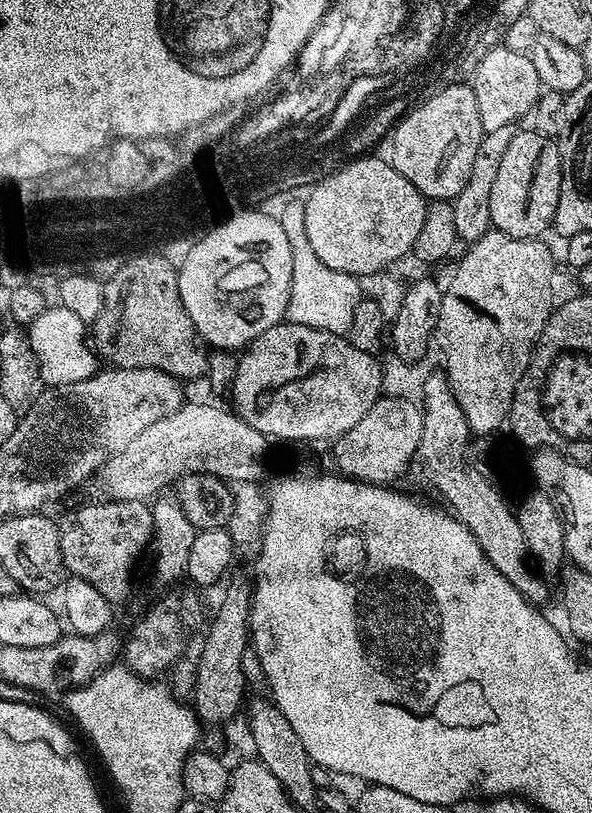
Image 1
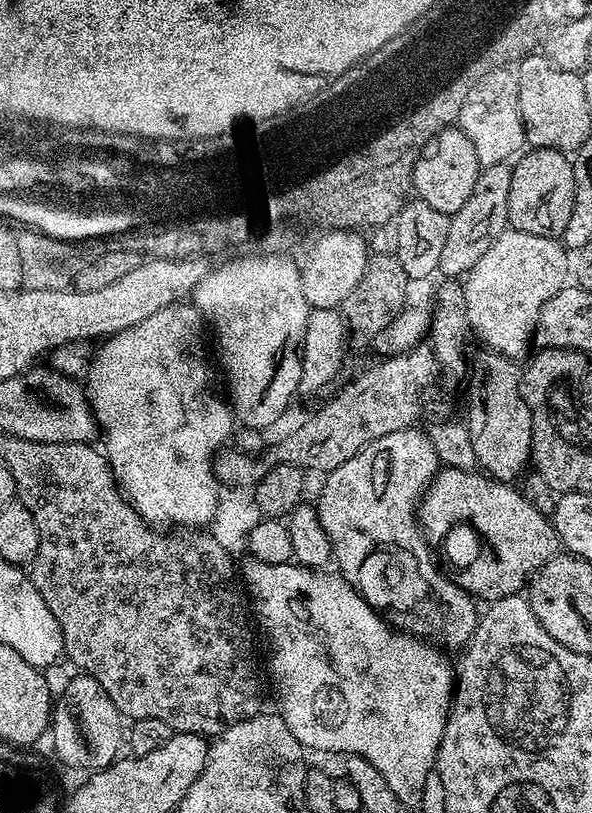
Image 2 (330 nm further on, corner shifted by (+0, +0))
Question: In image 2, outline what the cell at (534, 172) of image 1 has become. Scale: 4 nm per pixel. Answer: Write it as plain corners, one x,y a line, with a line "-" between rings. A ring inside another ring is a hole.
532,148
525,151
511,165
511,170
508,202
509,225
526,234
563,237
566,222
570,222
570,214
574,210
572,160
565,153
553,148

